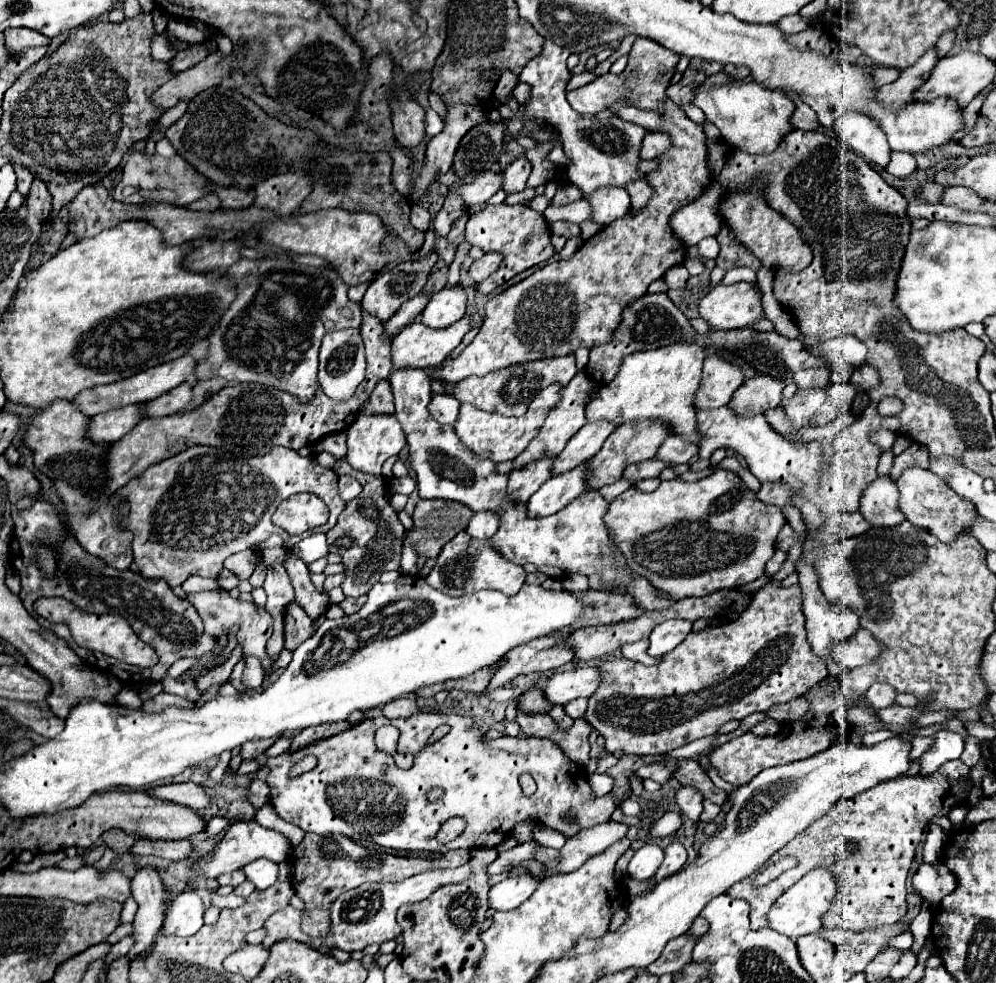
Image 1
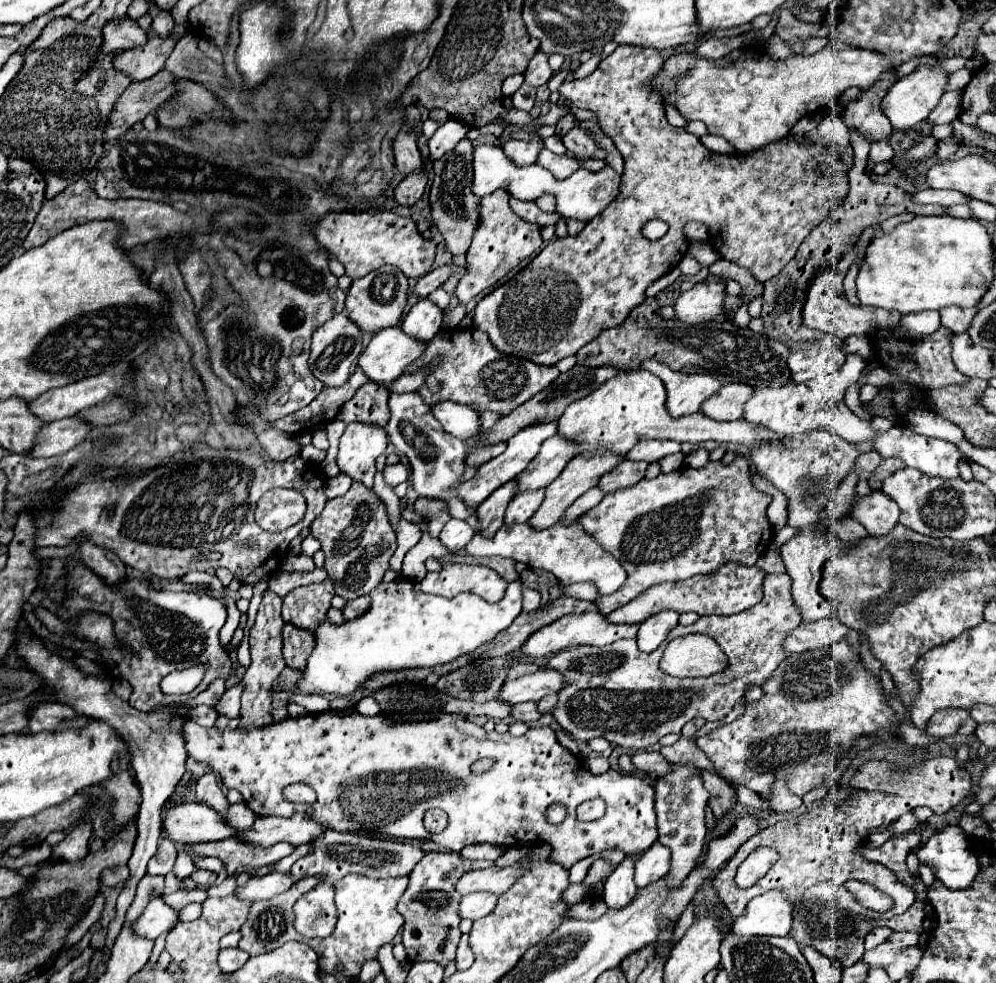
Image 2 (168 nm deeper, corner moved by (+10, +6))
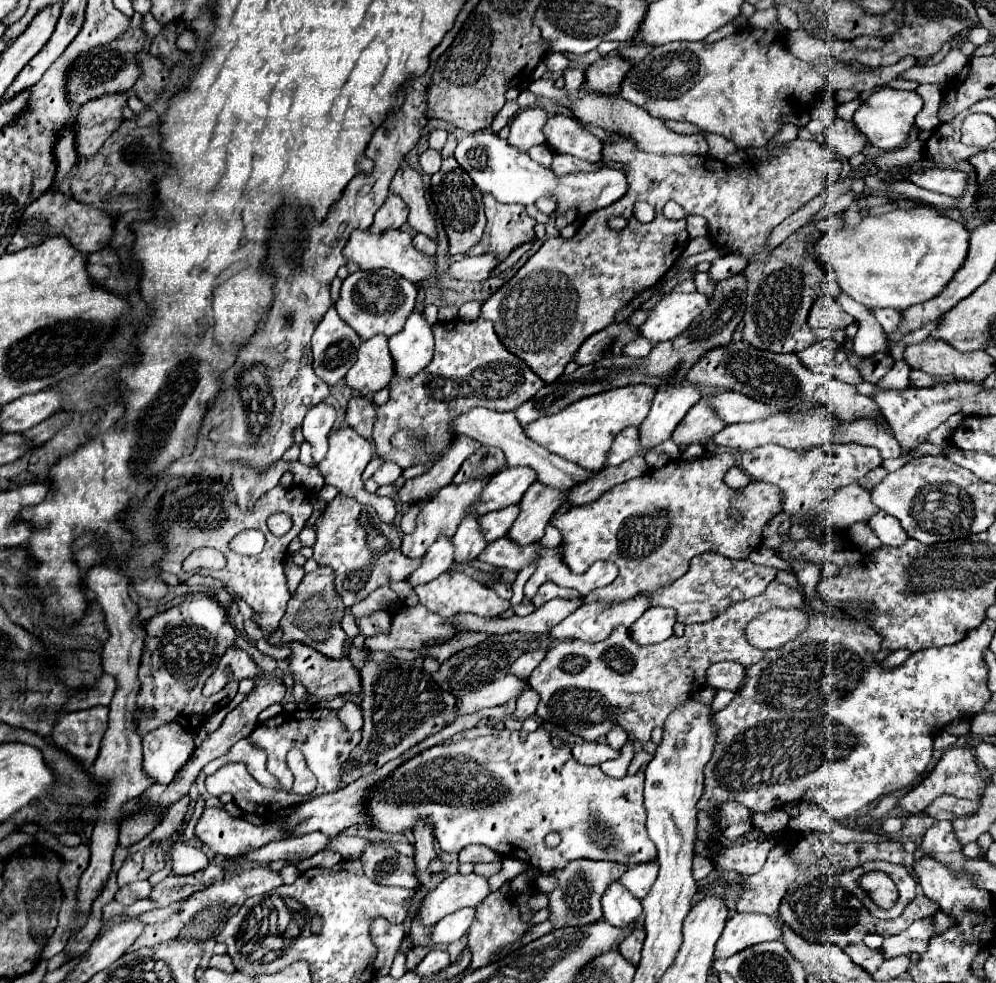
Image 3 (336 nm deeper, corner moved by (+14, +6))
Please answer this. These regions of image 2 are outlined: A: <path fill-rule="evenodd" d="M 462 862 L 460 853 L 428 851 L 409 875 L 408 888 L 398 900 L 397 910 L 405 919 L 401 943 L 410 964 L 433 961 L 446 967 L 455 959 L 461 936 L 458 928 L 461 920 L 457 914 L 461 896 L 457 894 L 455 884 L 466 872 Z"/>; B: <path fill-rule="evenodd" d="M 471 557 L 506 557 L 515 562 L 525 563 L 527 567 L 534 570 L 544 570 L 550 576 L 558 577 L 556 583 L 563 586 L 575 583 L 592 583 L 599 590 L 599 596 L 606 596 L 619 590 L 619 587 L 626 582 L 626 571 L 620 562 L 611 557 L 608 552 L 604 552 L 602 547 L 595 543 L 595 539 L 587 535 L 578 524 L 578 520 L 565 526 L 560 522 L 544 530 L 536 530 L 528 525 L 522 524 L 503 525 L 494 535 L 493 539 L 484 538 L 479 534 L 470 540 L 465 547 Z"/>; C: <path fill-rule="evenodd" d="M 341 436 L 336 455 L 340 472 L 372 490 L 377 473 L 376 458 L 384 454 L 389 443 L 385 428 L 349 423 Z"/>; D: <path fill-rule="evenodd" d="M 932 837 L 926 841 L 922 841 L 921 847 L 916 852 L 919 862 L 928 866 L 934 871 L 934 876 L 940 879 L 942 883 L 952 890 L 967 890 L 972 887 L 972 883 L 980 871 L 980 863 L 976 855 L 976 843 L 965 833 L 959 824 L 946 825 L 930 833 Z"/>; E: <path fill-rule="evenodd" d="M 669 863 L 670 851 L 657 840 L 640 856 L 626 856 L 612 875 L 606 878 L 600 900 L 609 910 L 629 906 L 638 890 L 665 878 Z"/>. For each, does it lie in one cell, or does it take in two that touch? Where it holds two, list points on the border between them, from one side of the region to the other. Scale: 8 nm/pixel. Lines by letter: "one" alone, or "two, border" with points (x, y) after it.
A: one
B: one
C: one
D: one
E: two, border (636, 857), (634, 859), (633, 882), (639, 889)

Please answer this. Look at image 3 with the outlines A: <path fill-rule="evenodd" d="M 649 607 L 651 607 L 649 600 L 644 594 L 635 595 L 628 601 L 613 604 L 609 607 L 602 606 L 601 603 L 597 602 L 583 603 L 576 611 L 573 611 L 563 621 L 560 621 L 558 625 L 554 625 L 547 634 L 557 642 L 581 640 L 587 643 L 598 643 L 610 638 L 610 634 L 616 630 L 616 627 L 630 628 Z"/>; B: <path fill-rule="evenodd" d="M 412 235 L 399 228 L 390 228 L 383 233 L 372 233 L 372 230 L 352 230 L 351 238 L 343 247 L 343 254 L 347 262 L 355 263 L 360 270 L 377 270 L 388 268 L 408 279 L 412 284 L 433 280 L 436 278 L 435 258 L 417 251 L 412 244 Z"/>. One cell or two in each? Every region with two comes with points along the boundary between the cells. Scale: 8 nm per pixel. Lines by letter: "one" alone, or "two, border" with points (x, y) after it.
A: one
B: one

